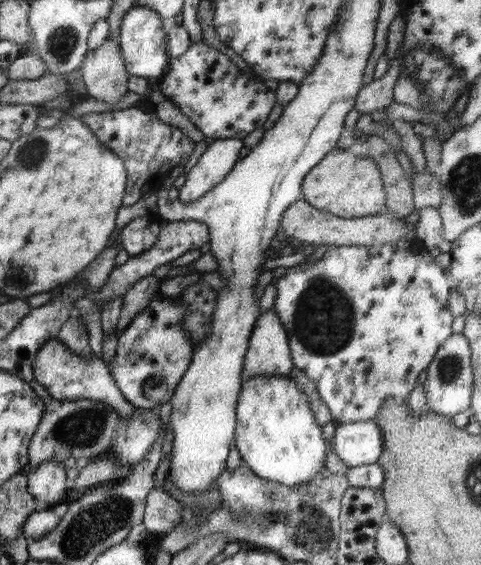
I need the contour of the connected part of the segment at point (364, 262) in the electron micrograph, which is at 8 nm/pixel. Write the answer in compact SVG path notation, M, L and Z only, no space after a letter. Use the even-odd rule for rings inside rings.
M403 239L401 241L397 241L395 243L387 243L380 245L367 245L367 246L340 246L333 247L329 246L322 258L319 260L315 260L315 262L311 262L311 264L307 264L306 266L299 266L289 268L287 270L281 271L278 274L278 277L275 279L275 287L277 287L277 296L275 298L275 304L273 304L273 309L275 309L275 313L279 315L281 318L281 323L285 326L285 330L289 333L289 342L291 342L292 349L292 359L293 366L297 369L301 369L305 371L305 374L315 382L315 387L319 391L321 399L323 402L329 407L331 411L331 418L335 424L347 424L351 422L367 422L369 420L373 420L373 418L377 417L377 414L380 412L381 404L385 401L385 398L395 398L395 400L406 400L409 396L409 393L412 392L413 388L417 386L419 376L423 370L427 369L429 365L432 364L433 358L436 358L437 350L440 350L440 346L444 344L445 341L448 340L449 337L453 334L452 324L453 324L453 315L449 310L445 310L445 306L447 306L447 298L449 298L449 284L447 284L447 272L443 270L443 268L439 268L437 264L435 264L435 260L423 250L423 248L419 248L417 250L417 240L413 239Z

